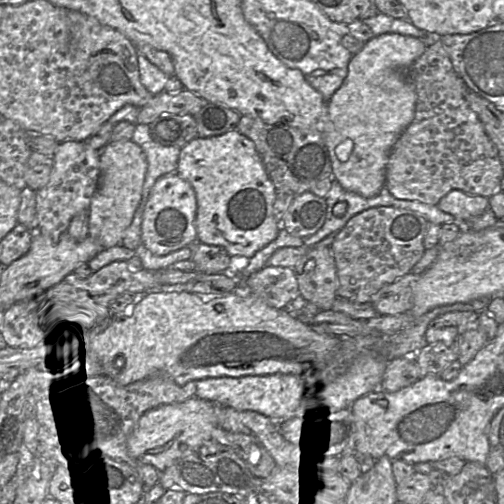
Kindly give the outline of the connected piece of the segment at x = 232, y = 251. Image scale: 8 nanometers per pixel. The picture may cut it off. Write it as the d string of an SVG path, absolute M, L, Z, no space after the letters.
M237 130L207 138L196 137L181 148L176 173L192 186L197 204L195 227L200 243L219 246L233 257L251 258L278 236L280 223L273 215L276 188L255 144Z

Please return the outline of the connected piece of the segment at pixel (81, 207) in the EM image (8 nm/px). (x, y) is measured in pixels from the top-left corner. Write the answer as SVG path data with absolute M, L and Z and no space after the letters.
M68 140L58 143L52 158L53 167L49 182L45 187L36 191L36 215L38 219L36 232L57 239L67 231L73 217L82 211L87 211L90 206L100 177L100 151L91 148L85 141Z

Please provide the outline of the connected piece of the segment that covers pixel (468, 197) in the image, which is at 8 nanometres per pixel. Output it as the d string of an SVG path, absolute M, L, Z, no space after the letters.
M451 190L436 205L443 212L454 216L456 222L465 224L480 216L490 207L490 202L489 198L484 196Z

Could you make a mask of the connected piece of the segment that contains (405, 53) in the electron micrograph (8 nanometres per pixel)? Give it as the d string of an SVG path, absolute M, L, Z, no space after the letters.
M385 33L371 38L352 56L346 78L327 102L326 129L323 133L332 164L332 178L345 190L371 198L385 186L390 153L415 116L417 94L414 84L406 80L407 67L419 58L426 48L426 44L418 37Z

